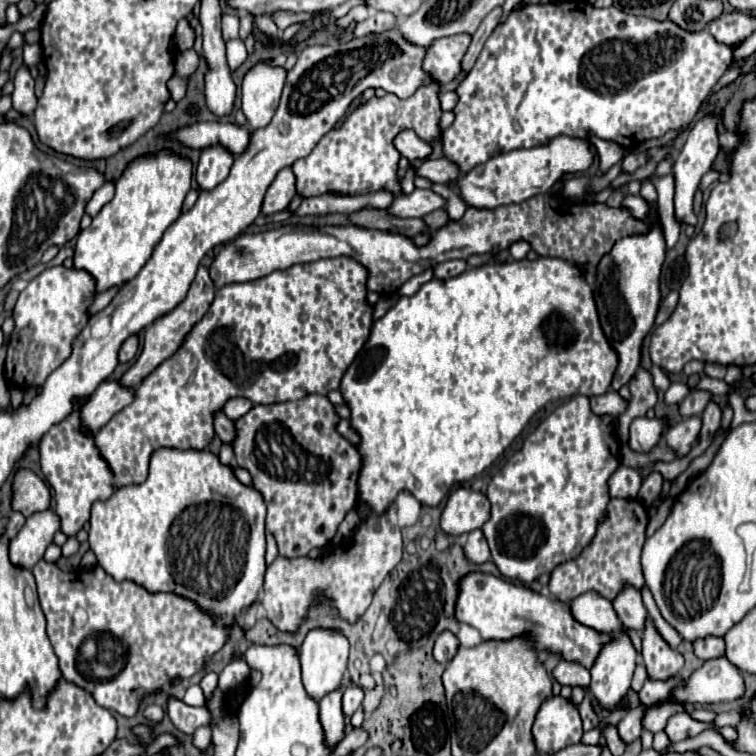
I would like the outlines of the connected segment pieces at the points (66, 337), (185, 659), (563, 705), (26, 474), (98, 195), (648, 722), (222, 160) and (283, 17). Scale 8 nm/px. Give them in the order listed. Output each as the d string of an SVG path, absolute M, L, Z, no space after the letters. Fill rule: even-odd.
M53 266L41 272L19 294L13 320L15 328L9 336L5 356L5 380L17 388L43 388L47 376L71 356L71 344L75 336L87 326L91 314L87 312L95 300L95 278L83 270L67 270L65 266Z
M41 560L33 568L33 576L37 580L39 602L41 602L45 618L47 618L47 636L59 658L59 670L61 670L63 678L89 690L99 706L119 712L123 716L133 716L139 708L139 702L145 698L145 694L159 690L163 684L171 682L171 678L175 678L175 676L191 678L195 672L203 670L205 664L211 662L211 658L217 652L221 652L221 648L229 640L231 628L217 624L217 620L213 620L207 612L203 612L203 608L197 602L183 598L175 592L147 592L143 586L139 586L131 580L117 582L111 576L107 576L101 566L77 568L73 572L63 572L55 564ZM99 634L111 634L111 638L113 638L111 648L113 648L115 656L109 662L107 676L93 670L93 666L99 666L99 664L85 666L79 660L81 644Z
M549 696L539 708L531 732L539 754L555 754L579 744L583 728L577 706L563 696Z
M19 468L11 488L13 488L13 500L11 500L13 512L31 516L33 512L49 508L49 488L35 472Z
M107 180L107 182L91 196L91 200L87 202L85 212L87 212L87 214L97 214L97 212L113 198L113 194L115 194L115 184L113 184L111 180Z
M659 704L659 706L645 706L645 716L643 716L643 728L649 732L661 732L667 726L667 720L677 714L685 712L683 704Z
M205 148L199 158L199 168L195 172L195 180L201 190L213 190L219 182L223 182L229 174L229 168L233 164L235 156L227 152L227 148Z
M279 11L272 14L272 19L279 29L279 35L291 24L296 22L304 22L312 19L316 13L293 13L288 11Z

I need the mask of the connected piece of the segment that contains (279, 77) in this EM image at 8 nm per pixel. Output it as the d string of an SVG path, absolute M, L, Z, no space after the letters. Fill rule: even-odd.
M259 60L247 70L241 84L241 110L247 116L249 128L263 128L271 122L285 78L287 70L283 66L273 66L271 60Z

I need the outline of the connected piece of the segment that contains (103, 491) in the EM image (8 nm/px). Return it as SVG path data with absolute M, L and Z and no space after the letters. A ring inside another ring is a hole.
M73 400L73 412L55 424L55 428L51 428L43 440L39 440L41 470L55 490L55 512L59 514L61 530L67 536L75 536L83 528L95 500L107 500L115 490L111 466L107 460L103 460L103 456L99 456L99 448L95 448L95 434L79 428L79 408L83 408L83 402Z

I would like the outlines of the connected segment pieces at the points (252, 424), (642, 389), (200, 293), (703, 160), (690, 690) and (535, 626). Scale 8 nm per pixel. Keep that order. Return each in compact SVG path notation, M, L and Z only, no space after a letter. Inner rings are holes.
M321 394L269 406L253 406L245 416L235 420L235 462L249 470L255 490L265 498L267 530L275 536L281 556L307 556L313 548L327 546L343 518L357 506L355 472L359 472L363 464L359 460L359 450L337 432L337 424L339 414L335 412L335 406Z
M639 368L631 380L631 404L629 408L617 416L617 434L621 442L629 439L629 427L633 418L645 416L649 408L657 402L657 388L653 384L653 374L645 368Z
M199 266L197 270L197 276L195 280L191 282L191 288L185 296L183 302L179 302L171 312L159 316L155 322L151 322L147 328L145 328L145 346L143 346L143 352L139 356L139 360L123 374L121 382L125 386L137 386L143 378L147 378L159 364L163 364L163 360L169 360L183 344L183 340L187 338L187 334L191 332L191 328L207 314L211 302L215 298L215 286L213 286L213 280L209 278L209 269L205 266Z
M715 112L701 116L689 130L687 142L681 150L681 154L677 156L675 164L673 164L673 174L675 174L675 216L681 222L695 226L697 224L697 216L693 214L693 196L701 184L701 178L705 172L711 170L711 164L719 152L719 116Z
M719 656L719 660L707 660L699 670L695 670L683 688L673 690L675 702L701 702L701 704L719 704L731 702L743 696L745 686L739 670Z
M469 572L459 580L459 600L455 602L457 622L465 622L479 630L483 640L507 640L523 632L537 640L537 648L547 648L561 654L565 660L577 660L591 668L601 646L611 640L609 634L599 634L571 618L569 604L541 596L525 585L485 574Z

